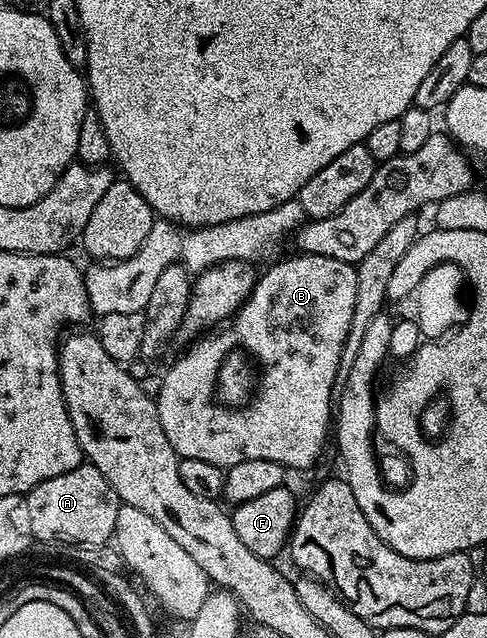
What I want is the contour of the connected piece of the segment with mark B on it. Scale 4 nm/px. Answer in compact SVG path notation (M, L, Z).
M294 254L288 260L283 260L272 263L267 273L260 275L255 281L255 289L251 291L251 297L239 307L239 311L231 317L226 326L220 327L218 330L212 331L210 334L204 335L191 349L188 350L187 356L183 356L167 373L163 376L163 385L159 388L159 396L157 392L157 403L159 405L159 421L161 422L161 430L165 430L165 438L169 438L169 446L173 446L173 450L180 458L201 458L201 462L213 462L213 466L224 470L231 468L237 462L245 462L253 458L265 458L269 462L277 462L283 465L284 469L291 468L311 468L319 460L319 455L323 452L323 447L326 446L327 440L329 444L329 429L333 424L333 384L337 378L337 366L341 362L341 350L345 338L349 334L349 322L353 322L353 302L357 302L357 274L355 273L356 265L346 264L345 262L337 262L333 258L325 258L324 256L308 256L306 254Z

